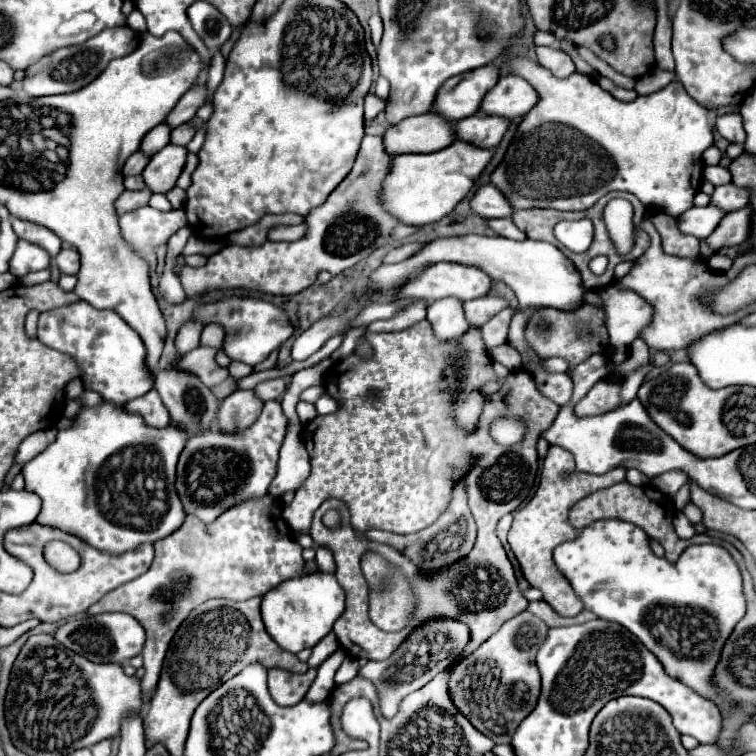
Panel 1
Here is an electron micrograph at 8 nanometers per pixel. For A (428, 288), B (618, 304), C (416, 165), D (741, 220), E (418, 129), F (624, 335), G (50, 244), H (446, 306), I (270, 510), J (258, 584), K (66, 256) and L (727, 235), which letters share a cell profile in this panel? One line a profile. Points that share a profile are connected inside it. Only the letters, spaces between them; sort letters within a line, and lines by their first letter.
A
B F
C
D L
E
G
H
I J
K

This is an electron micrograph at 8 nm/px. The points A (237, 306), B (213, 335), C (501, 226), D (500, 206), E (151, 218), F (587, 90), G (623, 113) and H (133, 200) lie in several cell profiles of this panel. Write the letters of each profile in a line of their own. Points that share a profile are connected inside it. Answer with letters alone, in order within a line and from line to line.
A
B
C
D
E
F G
H

